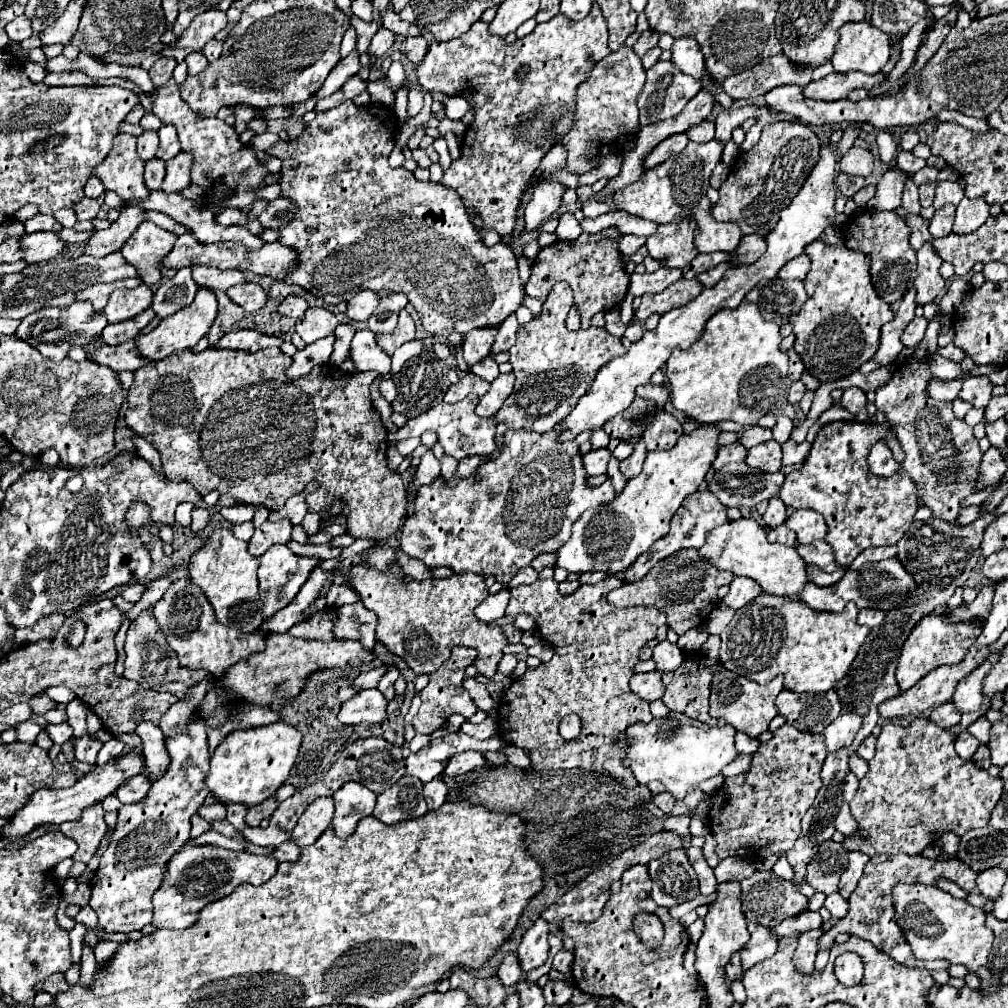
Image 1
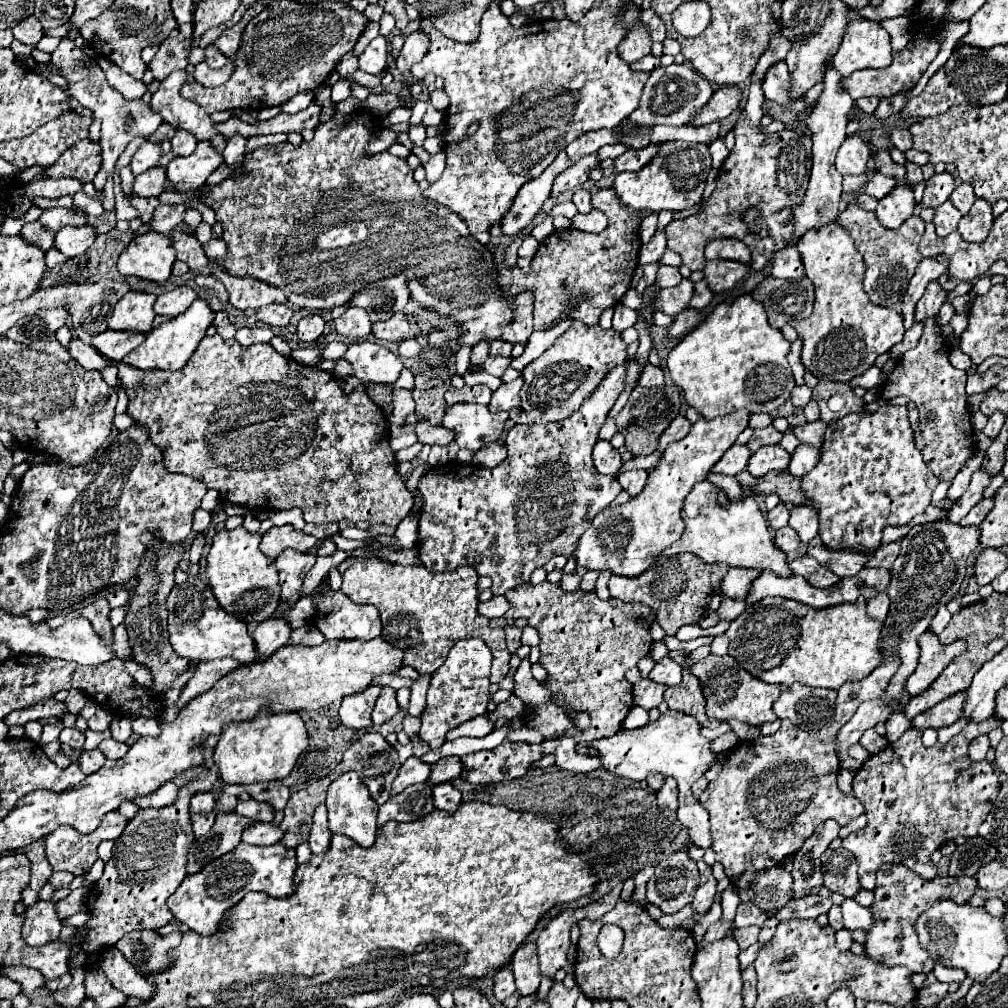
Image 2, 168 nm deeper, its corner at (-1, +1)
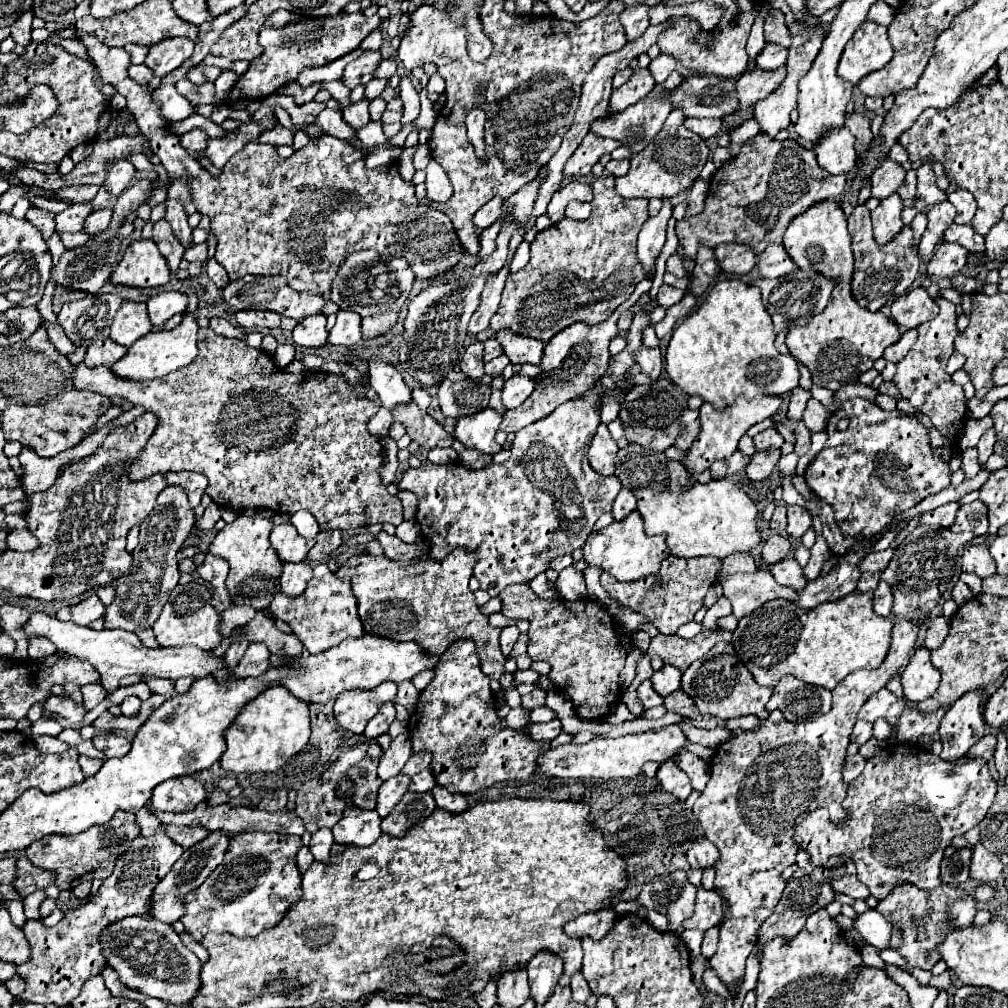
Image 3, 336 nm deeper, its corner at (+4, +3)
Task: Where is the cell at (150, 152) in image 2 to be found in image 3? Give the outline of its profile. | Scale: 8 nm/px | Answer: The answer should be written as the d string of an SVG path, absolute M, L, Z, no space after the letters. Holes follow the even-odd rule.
M129 160L115 162L115 166L109 168L105 186L109 188L109 192L111 192L113 196L119 196L119 194L131 184L133 174L135 174L135 166L133 166Z

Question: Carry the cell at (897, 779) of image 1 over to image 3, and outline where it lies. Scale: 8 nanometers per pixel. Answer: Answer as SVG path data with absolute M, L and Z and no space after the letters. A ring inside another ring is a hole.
M889 744L889 746L881 748L879 754L875 754L873 758L869 758L867 764L865 764L865 768L863 768L863 772L861 772L853 782L849 782L847 798L845 798L845 802L843 802L843 808L849 810L851 818L849 818L841 828L837 828L837 826L829 820L827 810L817 808L817 810L809 812L807 818L795 828L795 842L799 844L799 848L807 848L807 850L809 850L809 854L811 854L811 864L815 864L815 866L825 866L831 856L847 854L847 856L853 860L853 864L857 866L857 878L869 888L871 896L875 896L875 898L885 898L885 896L891 892L891 886L895 886L895 882L911 882L911 884L915 884L915 886L919 886L919 888L923 888L923 890L935 890L937 886L941 886L939 864L941 864L941 858L943 858L943 850L951 844L951 840L953 840L955 836L961 836L961 834L969 832L971 828L975 828L975 826L985 818L989 806L991 806L993 800L995 800L995 794L997 794L997 784L995 784L995 780L993 780L993 776L991 776L991 772L989 772L987 762L983 762L983 760L979 760L979 758L968 758L964 756L959 758L957 762L945 762L945 760L941 760L937 754L933 754L931 750L923 750L923 748L919 748L919 746L917 746L917 748L905 748L905 752L899 752L899 750L895 750L895 744Z

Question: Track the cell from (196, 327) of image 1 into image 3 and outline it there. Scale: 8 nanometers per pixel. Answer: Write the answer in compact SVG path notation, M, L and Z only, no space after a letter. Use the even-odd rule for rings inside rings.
M185 312L181 324L175 326L173 330L151 330L149 334L139 338L127 350L127 354L111 366L111 370L121 378L151 380L151 378L163 378L173 370L189 366L189 362L193 362L197 356L197 330L199 330L197 318L191 312Z

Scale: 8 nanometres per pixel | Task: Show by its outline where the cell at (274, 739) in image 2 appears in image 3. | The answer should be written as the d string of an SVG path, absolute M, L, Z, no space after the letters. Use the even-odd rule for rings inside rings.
M271 686L239 710L233 724L225 730L227 750L219 764L231 774L277 772L291 756L309 742L309 710L307 704L295 698L283 686Z

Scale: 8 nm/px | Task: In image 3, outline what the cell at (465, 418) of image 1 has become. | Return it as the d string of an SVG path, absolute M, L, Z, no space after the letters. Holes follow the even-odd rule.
M483 408L471 416L459 416L455 424L455 440L465 448L475 448L485 454L495 454L501 446L495 442L495 432L499 430L501 414L493 408Z

